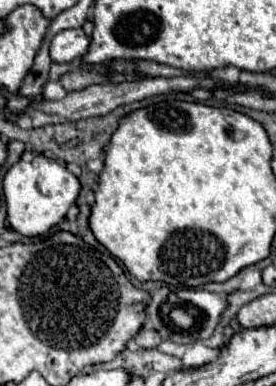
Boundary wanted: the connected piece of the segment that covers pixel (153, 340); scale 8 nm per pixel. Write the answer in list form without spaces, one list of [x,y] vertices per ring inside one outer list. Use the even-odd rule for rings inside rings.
[[[142,328],[136,336],[136,344],[140,348],[156,348],[160,342],[162,342],[160,334],[156,334],[156,330],[152,330],[152,328]]]

